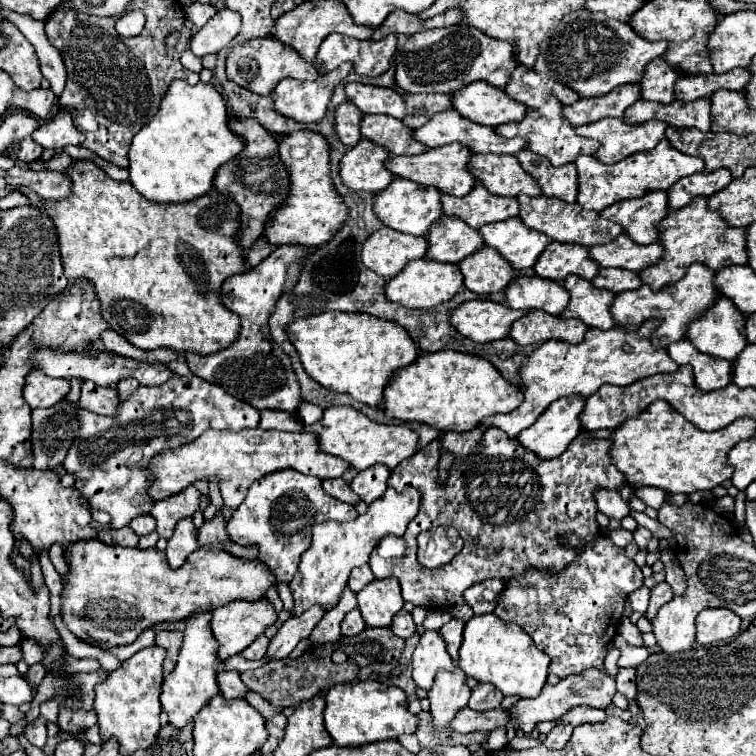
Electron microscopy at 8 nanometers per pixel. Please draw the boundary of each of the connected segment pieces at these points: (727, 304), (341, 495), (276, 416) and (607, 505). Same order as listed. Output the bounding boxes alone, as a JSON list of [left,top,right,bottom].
[[688,296,748,360],[322,478,360,506],[260,410,304,430],[596,492,630,520]]

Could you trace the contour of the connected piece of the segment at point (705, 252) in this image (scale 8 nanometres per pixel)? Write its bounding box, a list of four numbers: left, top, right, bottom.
[640,196,748,290]

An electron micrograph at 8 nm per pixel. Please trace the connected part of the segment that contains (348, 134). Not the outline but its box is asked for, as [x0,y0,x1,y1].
[334,102,362,148]

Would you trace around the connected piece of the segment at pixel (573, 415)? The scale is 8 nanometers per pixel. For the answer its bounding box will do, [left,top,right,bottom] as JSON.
[518,396,584,458]

